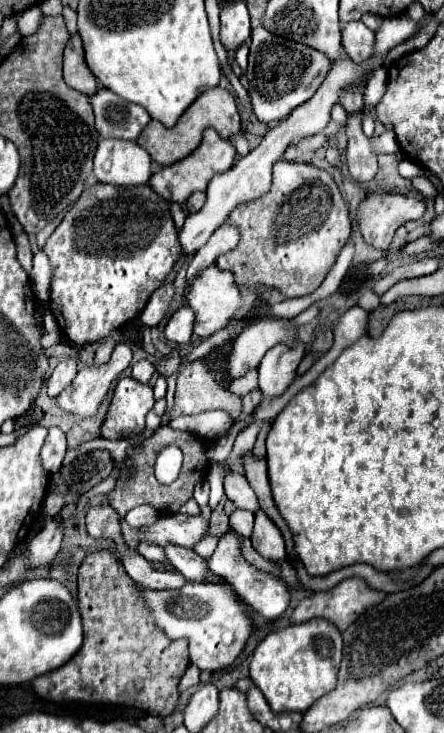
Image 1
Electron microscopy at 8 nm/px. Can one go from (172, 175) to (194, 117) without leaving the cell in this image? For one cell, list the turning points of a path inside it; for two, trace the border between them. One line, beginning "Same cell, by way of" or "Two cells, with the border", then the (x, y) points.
Two cells, with the border (159, 167), (173, 165), (188, 157), (190, 153), (193, 153), (201, 145), (206, 129), (214, 128), (220, 137), (230, 140)

